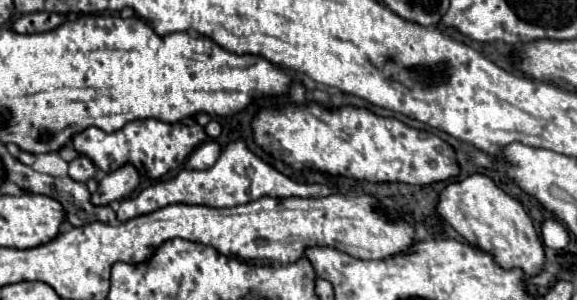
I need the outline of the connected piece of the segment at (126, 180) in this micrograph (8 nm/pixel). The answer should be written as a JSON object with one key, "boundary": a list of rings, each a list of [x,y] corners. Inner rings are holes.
{"boundary":[[[122,165],[120,169],[108,173],[100,185],[98,191],[92,193],[92,203],[94,205],[108,205],[112,201],[128,197],[136,185],[140,183],[140,173],[136,171],[134,165]]]}

